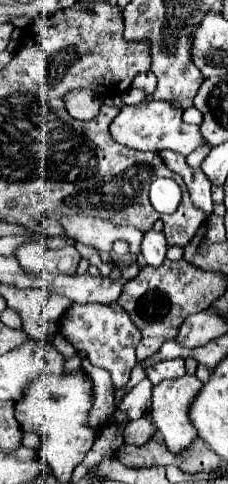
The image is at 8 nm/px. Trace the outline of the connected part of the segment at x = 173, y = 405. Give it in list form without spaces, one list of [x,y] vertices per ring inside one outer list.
[[[183,376],[177,380],[163,380],[161,384],[157,384],[153,388],[153,406],[151,406],[151,420],[155,424],[155,428],[163,434],[165,446],[171,454],[179,456],[181,452],[185,452],[191,442],[197,438],[197,428],[193,426],[191,418],[189,418],[189,408],[193,404],[193,400],[197,398],[197,394],[201,392],[203,382],[197,380],[197,376]]]

